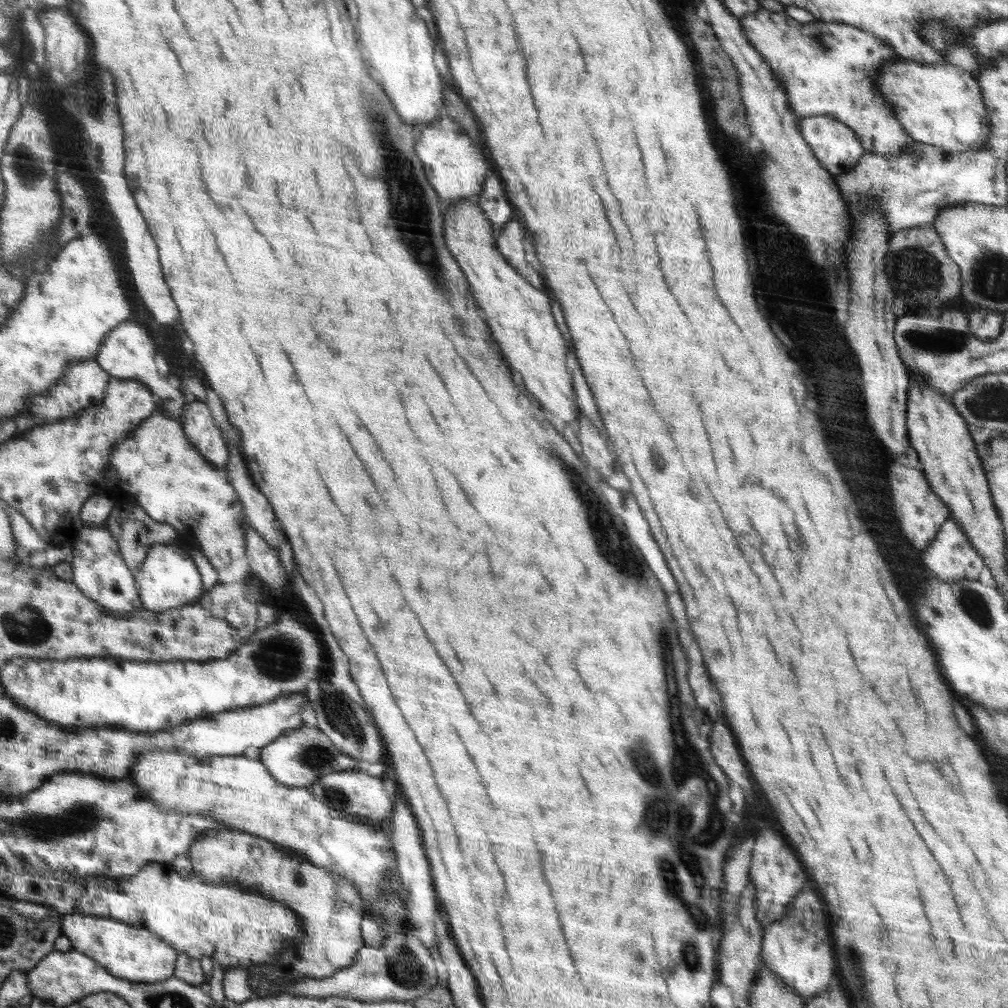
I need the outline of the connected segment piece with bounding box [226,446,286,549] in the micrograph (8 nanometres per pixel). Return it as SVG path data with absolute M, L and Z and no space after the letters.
M228 446L228 450L229 459L226 467L229 479L237 490L250 525L272 548L278 549L282 542L286 542L286 538L282 530L275 527L275 522L278 520L273 513L273 506L252 480L240 449Z

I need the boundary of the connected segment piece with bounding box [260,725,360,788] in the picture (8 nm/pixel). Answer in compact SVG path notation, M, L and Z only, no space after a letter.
M306 725L284 733L282 737L275 738L270 745L263 747L260 762L264 763L268 774L276 782L292 788L310 788L319 776L324 777L334 772L360 770L355 768L356 760L336 749L335 744L317 726Z

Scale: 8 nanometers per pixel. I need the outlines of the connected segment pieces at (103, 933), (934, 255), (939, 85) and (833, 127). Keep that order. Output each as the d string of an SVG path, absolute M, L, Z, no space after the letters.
M80 914L64 916L61 918L60 926L63 935L70 940L72 950L92 957L118 978L156 982L171 977L175 972L179 952L160 935L143 927L132 926L131 923L110 917L80 916Z
M931 226L910 227L893 233L888 243L888 250L885 256L886 277L892 286L894 295L904 299L908 307L908 314L934 315L951 308L954 298L960 295L960 288L962 288L960 268L955 262L952 262L945 249L945 244Z
M900 58L884 63L879 73L875 88L908 136L941 147L949 154L985 147L991 130L974 72L952 64L924 64Z
M809 116L801 120L799 127L814 156L834 177L855 167L866 152L858 135L837 118Z

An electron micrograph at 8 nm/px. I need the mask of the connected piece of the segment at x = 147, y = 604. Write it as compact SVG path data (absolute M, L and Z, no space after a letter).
M173 543L152 545L143 565L133 573L138 589L141 606L148 610L168 610L179 608L182 604L194 603L205 592L202 590L200 572L194 564L190 553L180 550Z

